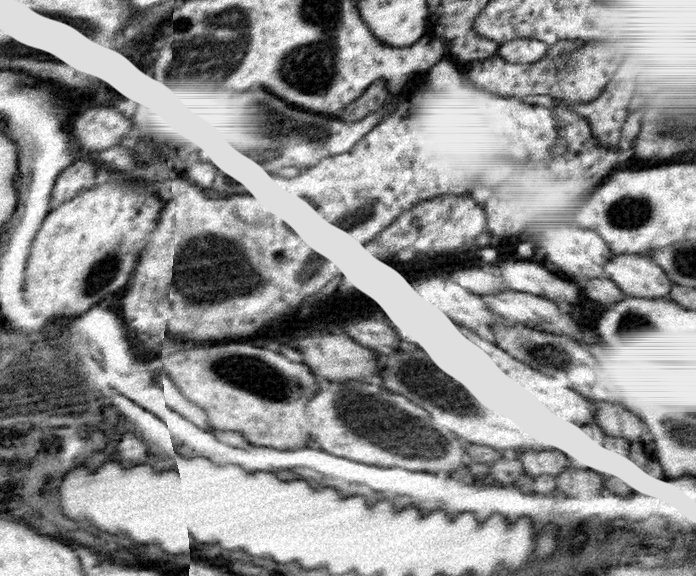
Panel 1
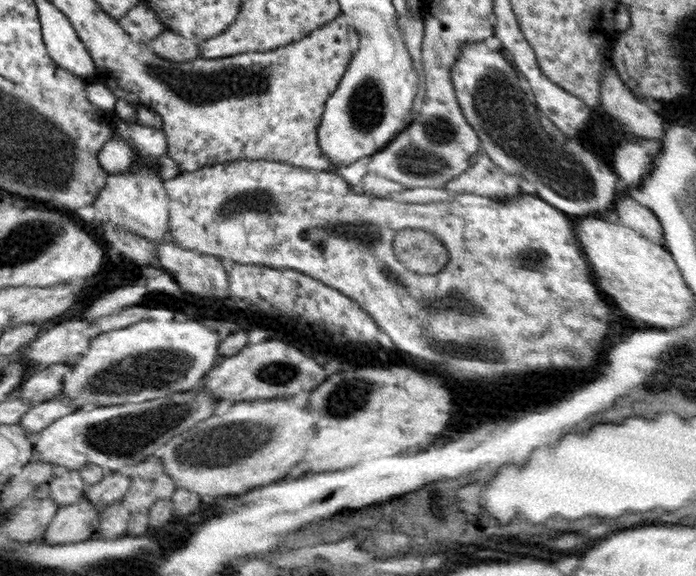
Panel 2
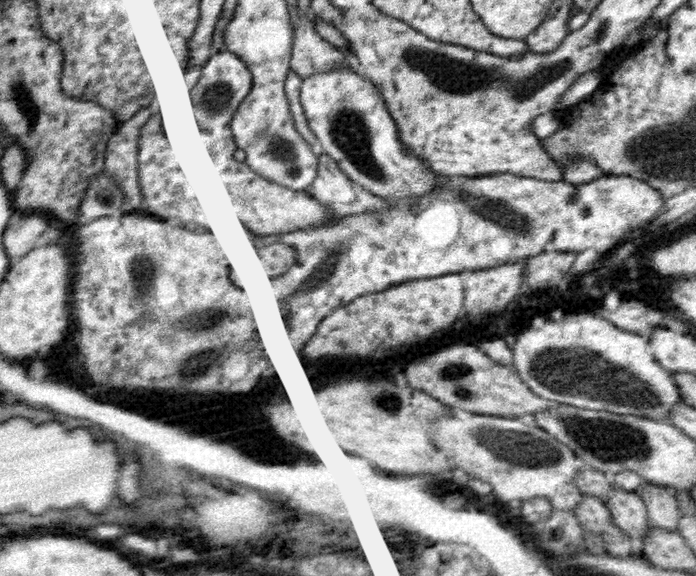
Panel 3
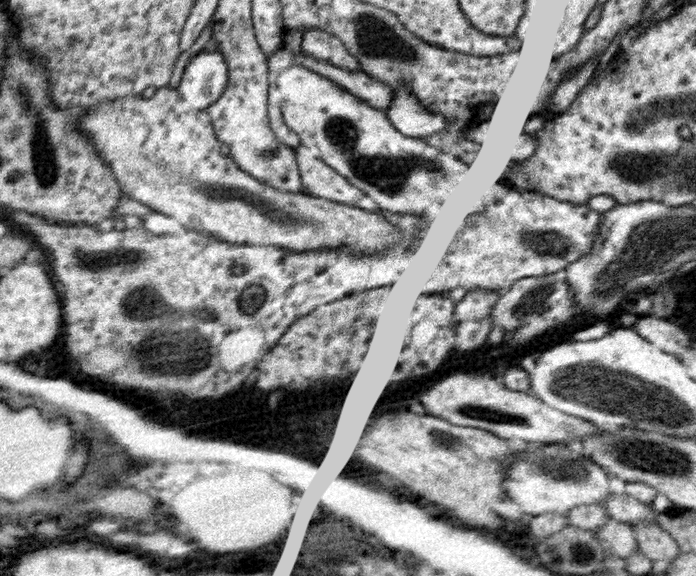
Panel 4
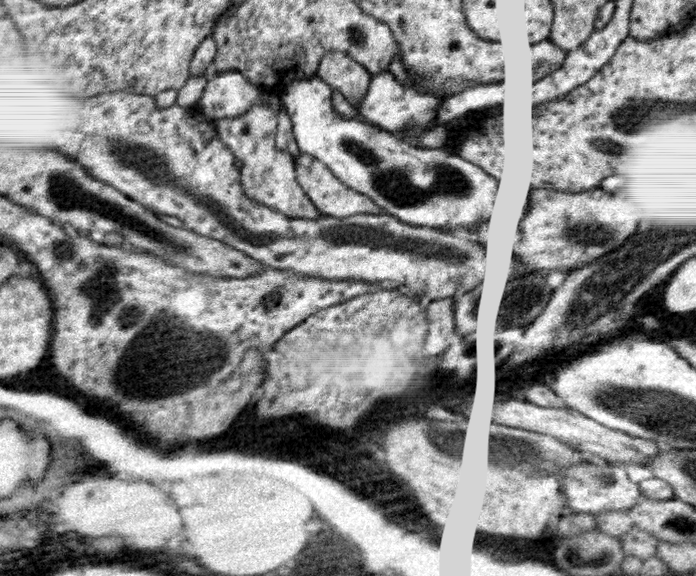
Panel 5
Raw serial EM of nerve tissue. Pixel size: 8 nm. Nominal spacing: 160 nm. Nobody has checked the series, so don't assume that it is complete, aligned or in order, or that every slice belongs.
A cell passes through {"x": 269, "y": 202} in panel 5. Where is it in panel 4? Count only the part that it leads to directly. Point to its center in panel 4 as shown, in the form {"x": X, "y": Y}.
{"x": 243, "y": 119}

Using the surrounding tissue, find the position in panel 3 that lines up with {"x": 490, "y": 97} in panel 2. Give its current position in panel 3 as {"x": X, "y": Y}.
{"x": 213, "y": 92}

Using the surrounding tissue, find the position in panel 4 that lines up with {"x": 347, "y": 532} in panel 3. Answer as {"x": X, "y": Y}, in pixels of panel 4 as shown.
{"x": 354, "y": 527}

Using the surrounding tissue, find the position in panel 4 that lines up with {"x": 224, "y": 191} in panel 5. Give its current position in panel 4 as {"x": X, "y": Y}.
{"x": 221, "y": 177}

